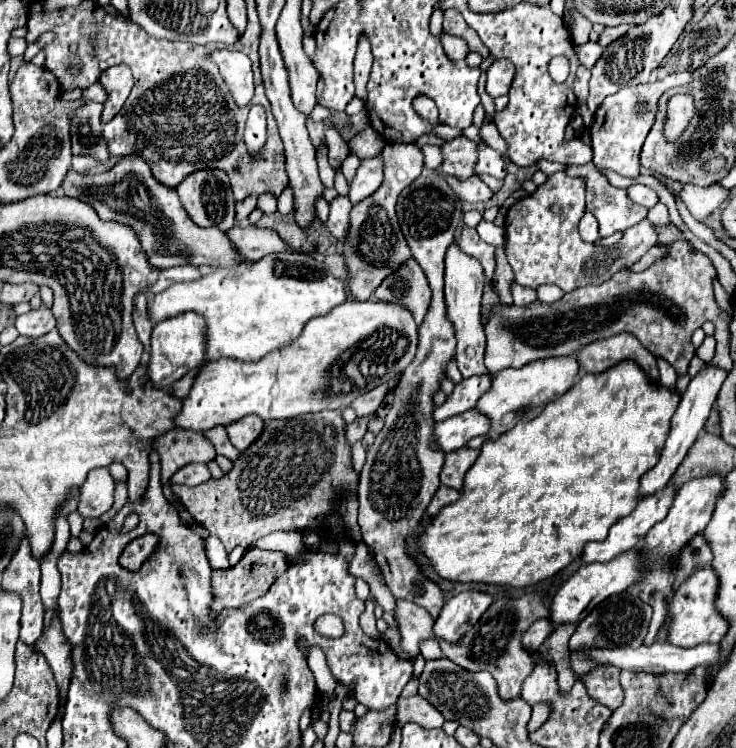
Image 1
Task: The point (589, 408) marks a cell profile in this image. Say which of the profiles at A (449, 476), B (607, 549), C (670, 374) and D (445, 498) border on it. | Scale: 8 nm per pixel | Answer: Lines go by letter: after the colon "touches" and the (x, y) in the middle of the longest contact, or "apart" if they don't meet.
A: touches (469, 468)
B: touches (609, 530)
C: touches (667, 387)
D: touches (449, 503)

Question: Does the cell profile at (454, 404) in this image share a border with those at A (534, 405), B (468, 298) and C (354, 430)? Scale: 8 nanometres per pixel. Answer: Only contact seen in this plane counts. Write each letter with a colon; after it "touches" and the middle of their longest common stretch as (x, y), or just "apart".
A: touches (483, 393)
B: touches (475, 374)
C: apart

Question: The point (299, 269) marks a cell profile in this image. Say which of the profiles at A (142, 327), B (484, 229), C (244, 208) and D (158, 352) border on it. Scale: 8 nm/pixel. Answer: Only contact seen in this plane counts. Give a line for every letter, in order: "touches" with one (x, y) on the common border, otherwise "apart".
A: touches (147, 312)
B: apart
C: apart
D: touches (203, 326)

